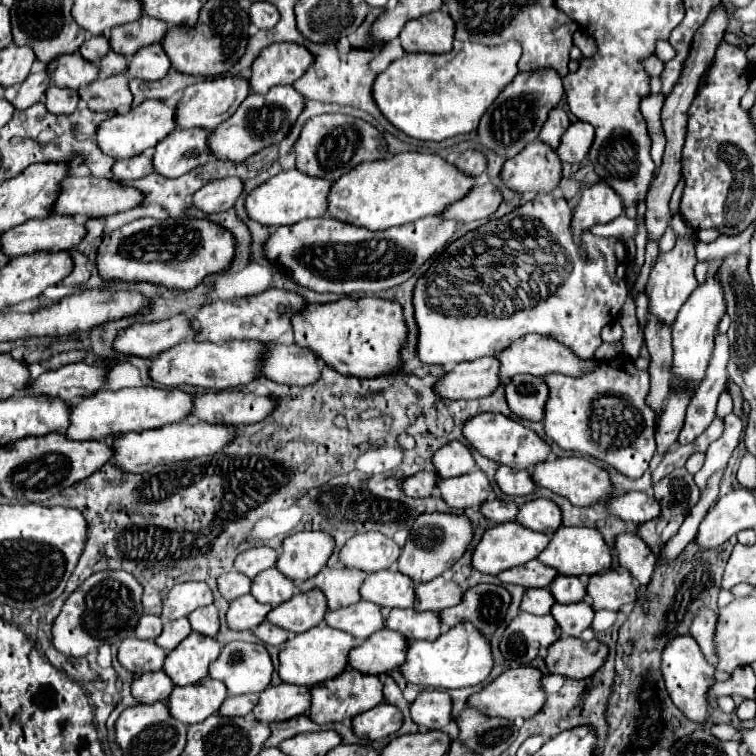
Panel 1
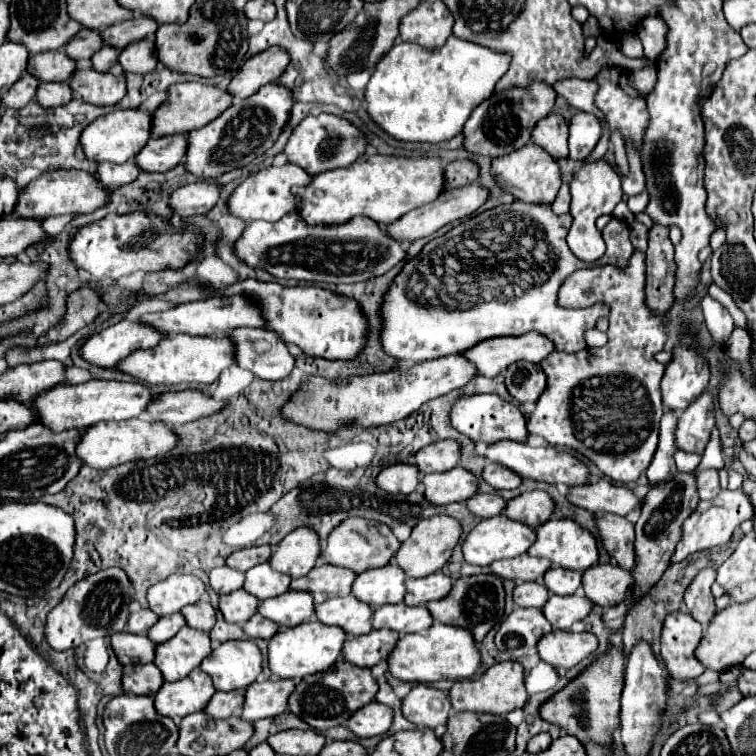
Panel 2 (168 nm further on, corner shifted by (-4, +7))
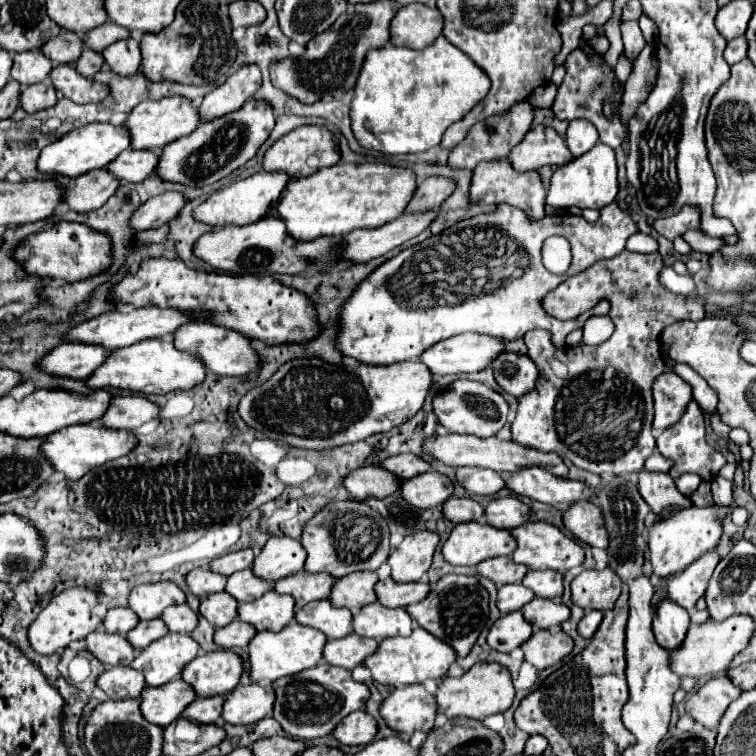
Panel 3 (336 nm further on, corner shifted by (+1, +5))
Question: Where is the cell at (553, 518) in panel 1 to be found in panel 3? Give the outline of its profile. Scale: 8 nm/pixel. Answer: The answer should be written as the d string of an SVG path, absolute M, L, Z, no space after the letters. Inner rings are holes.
M518 498L490 500L484 510L486 510L484 516L486 516L488 524L492 524L496 528L506 528L506 530L522 526L524 522L528 522L528 518L532 514L530 506L526 506Z

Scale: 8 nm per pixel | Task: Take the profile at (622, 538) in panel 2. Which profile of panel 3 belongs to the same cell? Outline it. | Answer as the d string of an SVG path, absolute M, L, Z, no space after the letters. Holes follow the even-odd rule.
M576 502L564 512L564 526L582 542L608 550L608 530L604 530L604 516L594 502Z

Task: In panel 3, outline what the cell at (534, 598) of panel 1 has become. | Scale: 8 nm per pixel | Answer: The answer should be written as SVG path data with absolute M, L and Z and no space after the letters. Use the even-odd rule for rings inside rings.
M506 584L498 590L498 608L502 614L522 610L534 598L532 590L520 584Z

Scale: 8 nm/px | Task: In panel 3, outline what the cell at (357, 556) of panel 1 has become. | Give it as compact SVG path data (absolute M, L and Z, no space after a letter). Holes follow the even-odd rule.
M334 502L306 524L302 546L308 554L304 564L306 572L328 572L334 578L342 578L356 570L378 570L390 554L390 530L384 518L370 506L360 502Z

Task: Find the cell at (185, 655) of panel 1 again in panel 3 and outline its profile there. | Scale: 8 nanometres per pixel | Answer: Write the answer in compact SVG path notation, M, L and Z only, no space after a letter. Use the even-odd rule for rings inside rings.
M168 632L164 638L152 642L150 646L146 646L130 664L132 668L140 670L146 676L146 684L148 686L162 686L174 678L180 676L180 670L192 662L192 658L198 656L198 642L194 638L190 638L190 634L178 634L178 632Z

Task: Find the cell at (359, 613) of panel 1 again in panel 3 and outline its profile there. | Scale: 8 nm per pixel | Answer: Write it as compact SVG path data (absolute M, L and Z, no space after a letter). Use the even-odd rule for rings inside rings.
M316 600L306 604L296 612L296 620L304 626L318 628L330 640L344 638L348 632L352 632L352 612L336 608L328 600Z

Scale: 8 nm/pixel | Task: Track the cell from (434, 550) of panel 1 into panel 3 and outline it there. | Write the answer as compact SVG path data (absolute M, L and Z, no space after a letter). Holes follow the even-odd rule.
M420 530L402 540L402 544L388 556L392 578L396 582L418 582L432 564L434 550L440 536L430 530Z

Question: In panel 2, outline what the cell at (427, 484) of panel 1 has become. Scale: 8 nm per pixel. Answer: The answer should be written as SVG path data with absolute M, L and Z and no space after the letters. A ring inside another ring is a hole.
M407 462L389 464L377 474L375 484L389 494L409 494L419 486L419 472Z

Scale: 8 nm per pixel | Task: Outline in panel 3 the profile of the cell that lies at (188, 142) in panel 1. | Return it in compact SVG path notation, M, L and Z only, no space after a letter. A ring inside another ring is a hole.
M124 150L116 160L108 164L108 170L124 182L142 182L156 170L156 162L160 162L160 154L156 150Z

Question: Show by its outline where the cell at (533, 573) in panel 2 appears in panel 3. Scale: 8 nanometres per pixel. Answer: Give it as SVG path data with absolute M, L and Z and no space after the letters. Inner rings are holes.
M500 556L500 558L490 558L478 564L480 576L490 578L496 586L512 584L512 582L522 582L524 574L528 572L528 566L520 566L512 562L510 556Z

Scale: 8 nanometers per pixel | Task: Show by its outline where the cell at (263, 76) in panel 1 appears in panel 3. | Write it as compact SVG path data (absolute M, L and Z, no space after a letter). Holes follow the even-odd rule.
M256 64L242 66L232 76L228 76L224 84L206 94L204 102L200 104L202 120L214 120L238 110L246 100L250 100L256 94L260 82L262 74Z

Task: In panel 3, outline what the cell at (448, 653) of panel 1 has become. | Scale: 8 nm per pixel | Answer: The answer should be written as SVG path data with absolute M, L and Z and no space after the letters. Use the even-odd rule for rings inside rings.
M414 626L412 634L406 638L404 636L384 638L378 650L364 662L364 666L372 670L372 678L376 682L400 688L406 684L424 682L426 678L442 678L454 662L456 662L456 652L452 650L452 646L440 642L440 638L432 638L432 634L420 630L420 626Z

